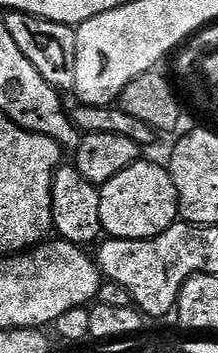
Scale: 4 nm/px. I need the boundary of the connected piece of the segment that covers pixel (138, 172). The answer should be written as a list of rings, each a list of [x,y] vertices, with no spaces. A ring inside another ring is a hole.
[[[140,160],[113,176],[99,191],[101,224],[107,238],[145,240],[165,232],[179,218],[179,197],[166,165]]]

